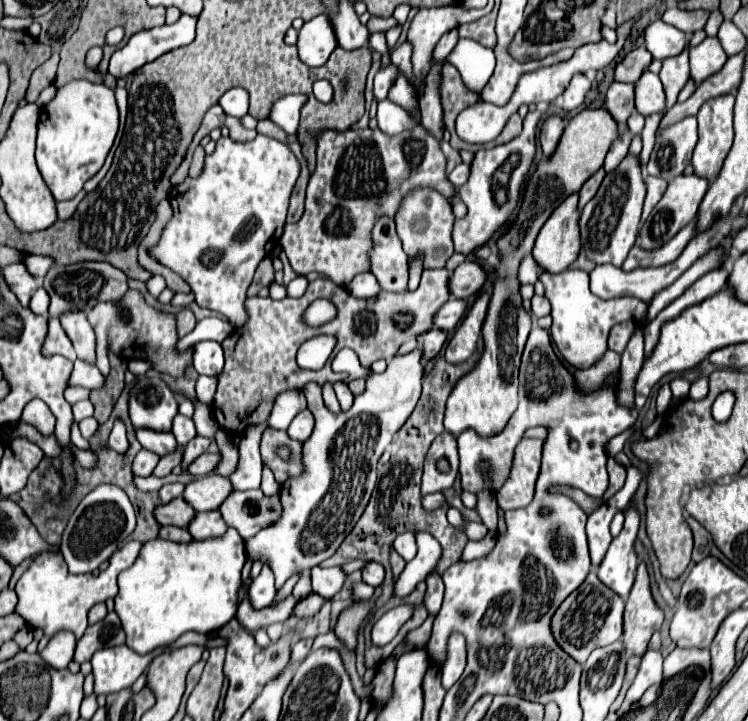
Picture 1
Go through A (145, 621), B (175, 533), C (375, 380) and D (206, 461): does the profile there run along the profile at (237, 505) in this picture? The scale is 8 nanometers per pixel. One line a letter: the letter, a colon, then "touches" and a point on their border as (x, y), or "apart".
A: touches (237, 532)
B: apart
C: touches (275, 522)
D: apart

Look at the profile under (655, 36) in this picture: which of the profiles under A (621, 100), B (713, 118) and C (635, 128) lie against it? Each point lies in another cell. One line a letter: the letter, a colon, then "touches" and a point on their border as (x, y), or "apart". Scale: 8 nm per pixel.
A: apart
B: apart
C: apart

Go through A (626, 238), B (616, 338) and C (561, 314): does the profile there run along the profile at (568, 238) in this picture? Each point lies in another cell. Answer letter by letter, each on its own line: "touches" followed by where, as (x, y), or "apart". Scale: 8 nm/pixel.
A: touches (579, 230)
B: apart
C: touches (553, 272)

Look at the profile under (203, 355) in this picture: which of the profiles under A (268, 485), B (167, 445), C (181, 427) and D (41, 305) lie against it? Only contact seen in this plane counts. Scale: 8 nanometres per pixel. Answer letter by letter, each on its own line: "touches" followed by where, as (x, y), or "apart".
A: apart
B: apart
C: apart
D: apart

